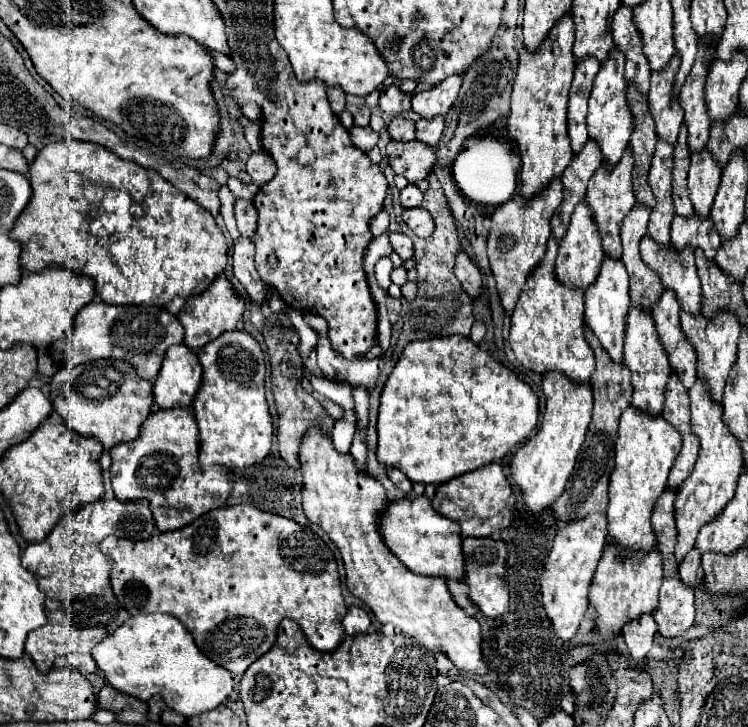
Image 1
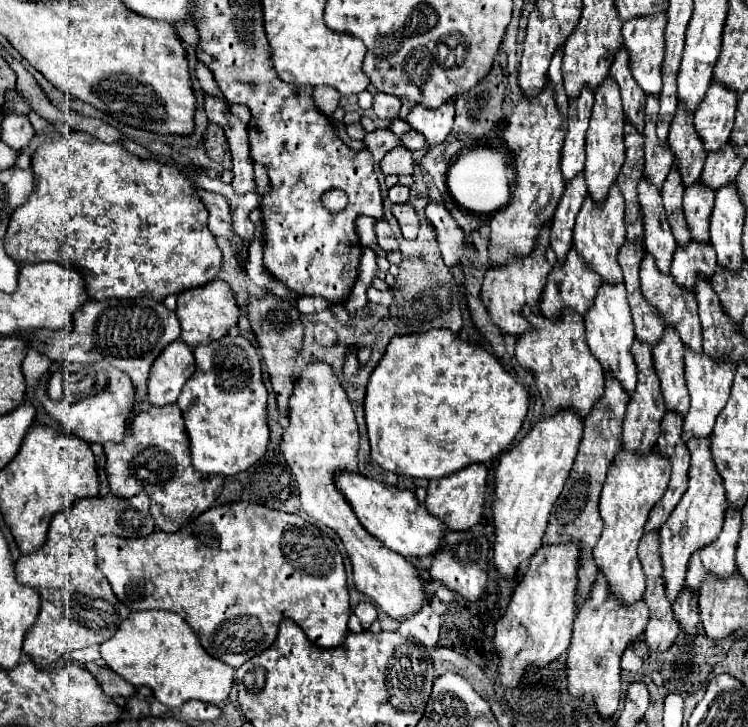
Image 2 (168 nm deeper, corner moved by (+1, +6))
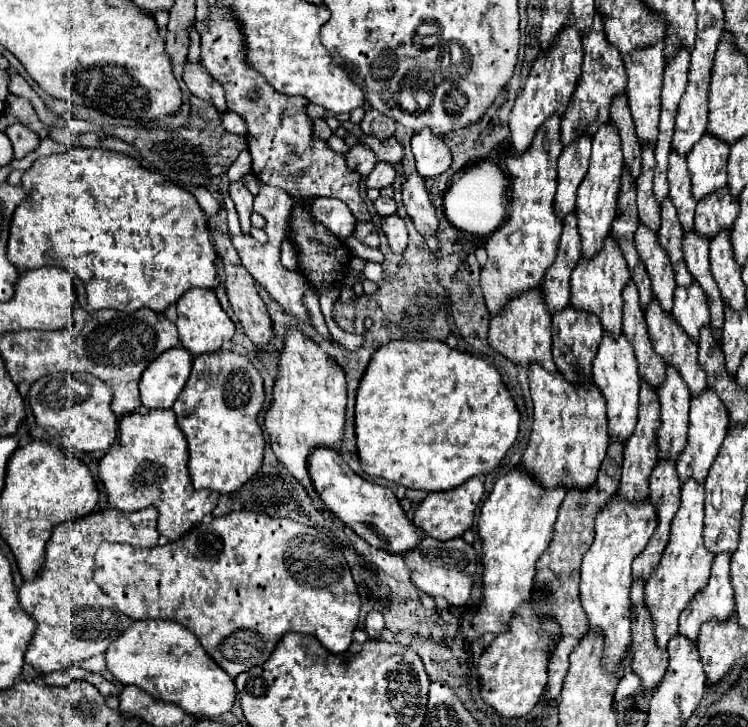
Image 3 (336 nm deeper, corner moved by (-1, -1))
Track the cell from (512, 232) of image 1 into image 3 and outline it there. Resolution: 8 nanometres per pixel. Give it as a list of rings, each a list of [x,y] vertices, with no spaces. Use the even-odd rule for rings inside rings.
[[[535,288],[523,292],[515,300],[511,300],[503,312],[491,316],[489,322],[489,344],[495,352],[503,354],[517,366],[529,368],[531,362],[541,364],[547,372],[555,372],[555,362],[551,358],[551,316],[541,298],[541,290]]]

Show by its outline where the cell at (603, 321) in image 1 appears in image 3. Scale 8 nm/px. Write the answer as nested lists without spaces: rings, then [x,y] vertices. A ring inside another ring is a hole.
[[[621,334],[617,340],[611,336],[603,336],[603,342],[593,360],[593,382],[601,390],[607,404],[607,422],[609,422],[609,438],[619,440],[623,446],[627,438],[633,434],[637,424],[637,406],[639,406],[639,386],[641,380],[635,368],[635,354],[627,338]]]

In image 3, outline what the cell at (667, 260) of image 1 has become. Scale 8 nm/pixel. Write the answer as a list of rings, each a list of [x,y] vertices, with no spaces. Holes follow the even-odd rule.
[[[653,300],[647,310],[645,310],[645,320],[647,320],[647,332],[649,332],[649,340],[653,344],[653,350],[665,360],[667,366],[673,366],[677,368],[677,372],[681,374],[683,382],[687,384],[689,392],[691,392],[691,398],[695,396],[701,396],[701,392],[707,388],[707,382],[705,382],[705,372],[701,370],[701,366],[697,364],[697,346],[689,340],[687,334],[683,334],[683,330],[675,324],[673,316],[667,314],[667,312],[661,312],[657,300]]]

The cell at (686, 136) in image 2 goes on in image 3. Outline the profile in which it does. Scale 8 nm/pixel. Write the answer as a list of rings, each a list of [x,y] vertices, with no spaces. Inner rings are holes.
[[[671,152],[669,156],[667,178],[669,178],[669,198],[677,208],[679,222],[683,226],[683,232],[687,234],[693,230],[693,212],[697,202],[693,200],[693,194],[691,194],[687,160],[683,160],[683,156],[677,156],[677,152]]]

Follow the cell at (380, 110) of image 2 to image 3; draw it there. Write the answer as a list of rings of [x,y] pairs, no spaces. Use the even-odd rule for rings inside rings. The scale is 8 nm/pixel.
[[[371,108],[369,112],[365,112],[365,118],[361,120],[359,126],[361,126],[363,134],[375,136],[375,138],[379,138],[379,140],[387,140],[387,138],[391,138],[393,132],[395,132],[395,120],[383,116],[381,112],[377,112],[377,110],[373,110],[373,108]]]

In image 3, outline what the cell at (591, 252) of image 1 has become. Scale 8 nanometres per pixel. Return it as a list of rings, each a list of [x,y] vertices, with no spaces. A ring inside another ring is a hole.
[[[567,306],[565,310],[553,316],[551,328],[553,328],[553,358],[557,364],[557,370],[563,372],[563,376],[569,382],[575,382],[575,384],[591,382],[591,364],[603,338],[603,330],[597,316]]]

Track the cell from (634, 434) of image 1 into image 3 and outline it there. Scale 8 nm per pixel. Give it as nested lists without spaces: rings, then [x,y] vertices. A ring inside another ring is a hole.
[[[615,496],[609,498],[607,506],[597,514],[595,520],[595,540],[587,554],[583,556],[581,564],[581,584],[579,584],[579,598],[583,610],[589,620],[589,630],[599,632],[603,636],[605,652],[603,652],[603,670],[617,672],[627,648],[631,644],[631,562],[643,548],[649,544],[651,534],[655,532],[657,516],[655,506],[645,500],[643,504],[631,504],[617,500]]]

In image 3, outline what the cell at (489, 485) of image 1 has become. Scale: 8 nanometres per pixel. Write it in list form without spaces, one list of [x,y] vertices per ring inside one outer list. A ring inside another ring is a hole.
[[[471,478],[467,482],[463,482],[459,488],[447,490],[447,492],[433,492],[427,494],[423,498],[423,502],[419,504],[419,508],[413,514],[413,524],[427,536],[435,538],[435,540],[451,540],[461,536],[465,530],[471,528],[473,518],[475,518],[475,510],[479,506],[479,500],[483,498],[483,482],[479,478]]]

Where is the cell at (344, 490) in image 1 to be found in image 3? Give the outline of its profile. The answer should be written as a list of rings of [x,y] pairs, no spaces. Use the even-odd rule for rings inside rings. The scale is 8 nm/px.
[[[289,326],[279,356],[279,376],[273,386],[273,402],[265,412],[265,428],[279,462],[305,486],[307,494],[317,500],[317,492],[307,476],[307,456],[317,446],[335,446],[345,428],[347,386],[339,364],[319,348],[297,326]]]

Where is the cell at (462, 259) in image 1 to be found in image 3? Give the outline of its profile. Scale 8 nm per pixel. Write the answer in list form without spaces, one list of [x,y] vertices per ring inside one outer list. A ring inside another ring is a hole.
[[[409,174],[403,178],[401,198],[415,228],[421,234],[433,236],[437,230],[437,216],[435,216],[435,208],[431,204],[429,192],[425,190],[425,182],[419,174]]]

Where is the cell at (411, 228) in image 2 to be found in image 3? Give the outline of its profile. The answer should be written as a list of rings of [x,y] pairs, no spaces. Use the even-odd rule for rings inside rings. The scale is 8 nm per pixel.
[[[397,214],[381,218],[381,232],[387,236],[389,248],[393,252],[403,252],[407,248],[407,228]]]

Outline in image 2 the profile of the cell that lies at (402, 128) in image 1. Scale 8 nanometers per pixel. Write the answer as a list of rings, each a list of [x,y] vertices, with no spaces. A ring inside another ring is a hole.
[[[375,129],[373,133],[367,133],[363,141],[365,141],[367,149],[371,151],[371,155],[373,155],[373,159],[375,159],[377,163],[383,159],[383,155],[385,155],[387,151],[403,145],[401,137],[395,135],[391,129]]]

